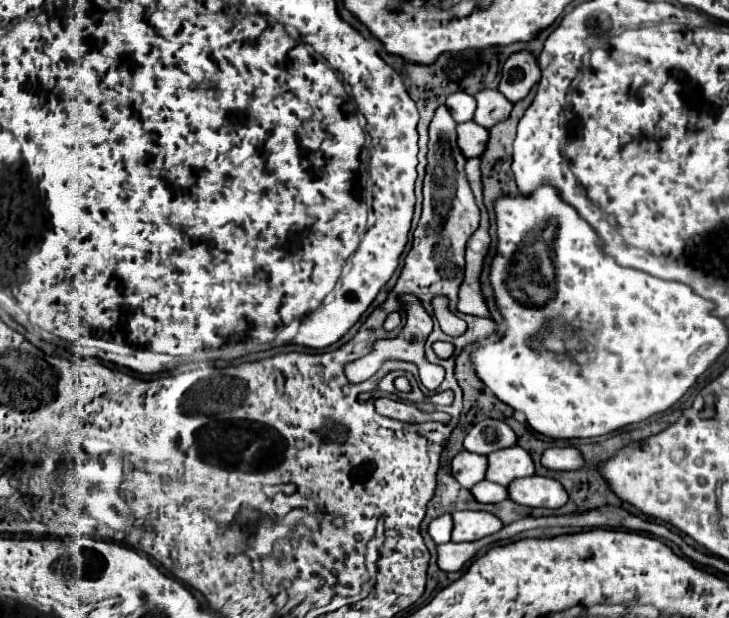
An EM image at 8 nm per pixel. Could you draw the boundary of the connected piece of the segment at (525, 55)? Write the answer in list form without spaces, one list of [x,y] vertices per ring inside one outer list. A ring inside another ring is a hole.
[[[517,52],[511,54],[509,60],[503,64],[499,90],[509,102],[515,104],[529,94],[529,90],[539,82],[539,78],[541,70],[537,60],[529,52]]]

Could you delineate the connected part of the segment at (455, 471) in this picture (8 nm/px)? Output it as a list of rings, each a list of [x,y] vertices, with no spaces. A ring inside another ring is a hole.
[[[463,450],[451,460],[451,474],[463,488],[471,488],[477,482],[481,482],[485,478],[485,470],[487,470],[487,458],[481,454]]]

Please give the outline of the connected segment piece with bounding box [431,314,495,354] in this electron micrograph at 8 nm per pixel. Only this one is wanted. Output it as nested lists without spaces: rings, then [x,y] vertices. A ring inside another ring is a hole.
[[[461,314],[461,318],[467,322],[467,332],[463,334],[463,338],[445,338],[445,334],[439,332],[439,334],[431,334],[431,346],[437,340],[451,342],[455,346],[455,354],[459,354],[463,346],[467,346],[479,338],[487,338],[495,330],[495,322],[489,318],[477,318],[477,316],[467,316],[467,314]]]

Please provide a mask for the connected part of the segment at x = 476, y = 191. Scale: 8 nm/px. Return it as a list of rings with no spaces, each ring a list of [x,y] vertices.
[[[471,158],[471,160],[467,160],[467,166],[465,166],[465,172],[467,172],[467,178],[469,178],[469,186],[471,186],[471,190],[473,190],[473,196],[477,198],[477,200],[483,200],[483,196],[481,196],[481,192],[483,192],[483,188],[481,188],[481,170],[479,170],[479,158]]]

